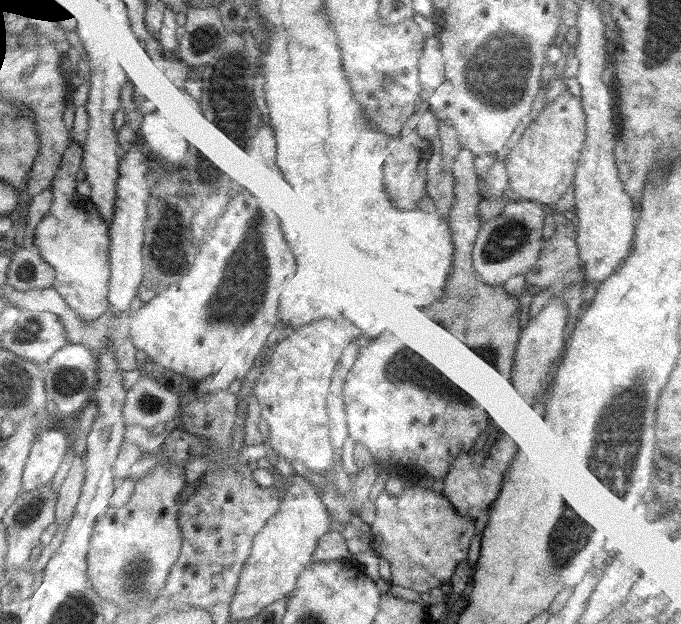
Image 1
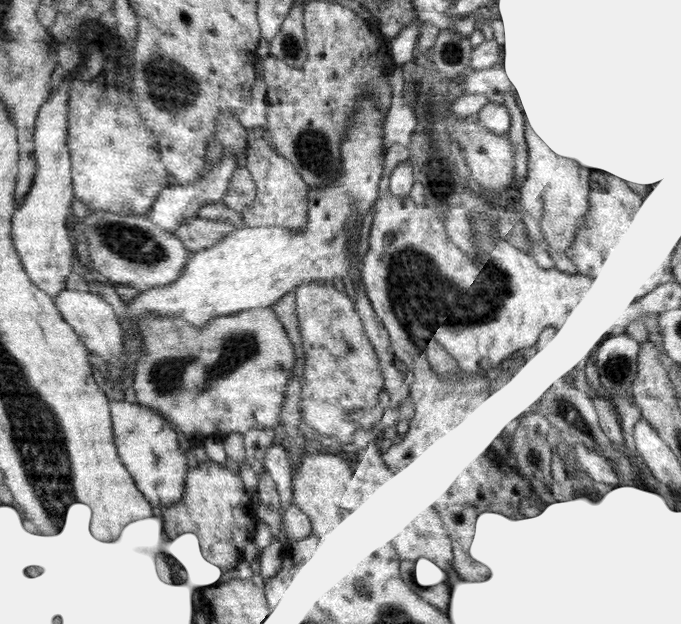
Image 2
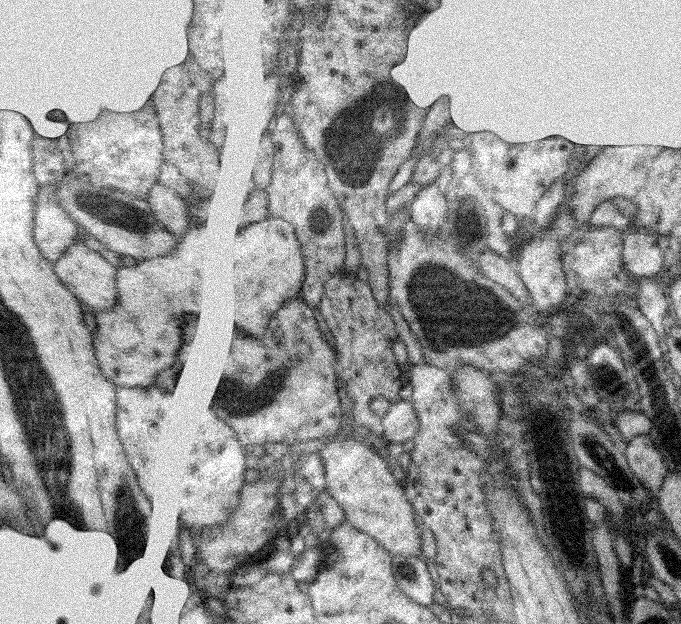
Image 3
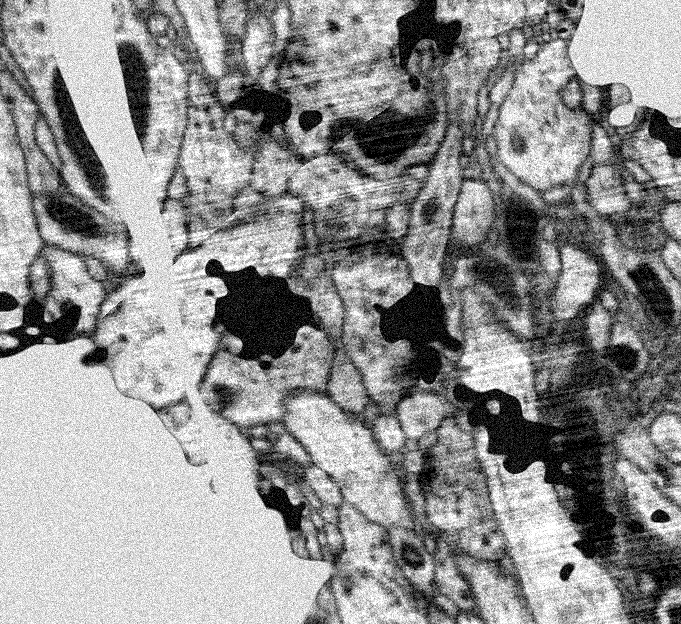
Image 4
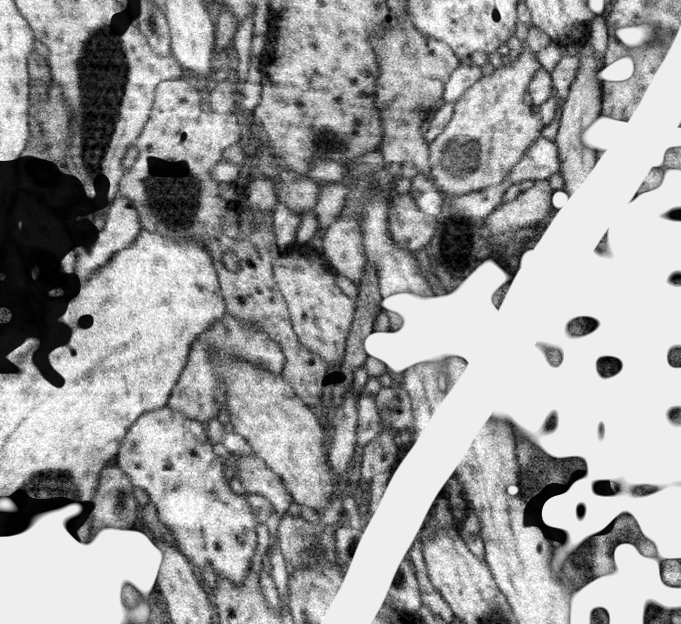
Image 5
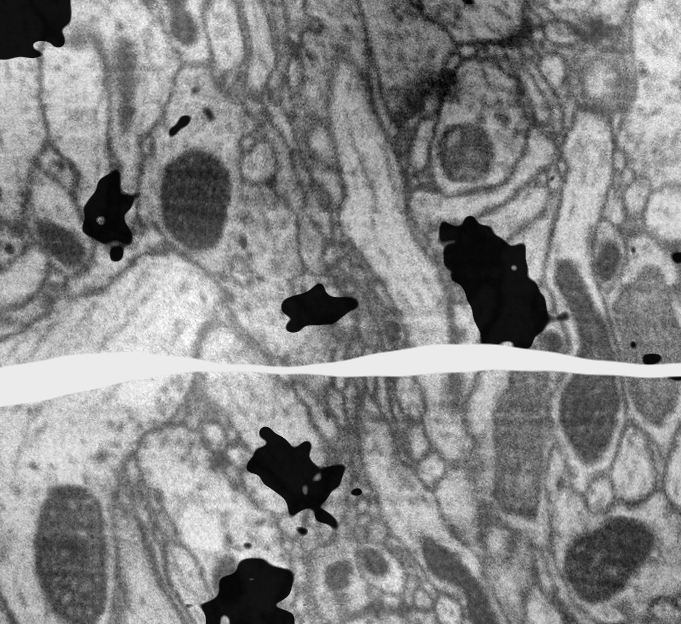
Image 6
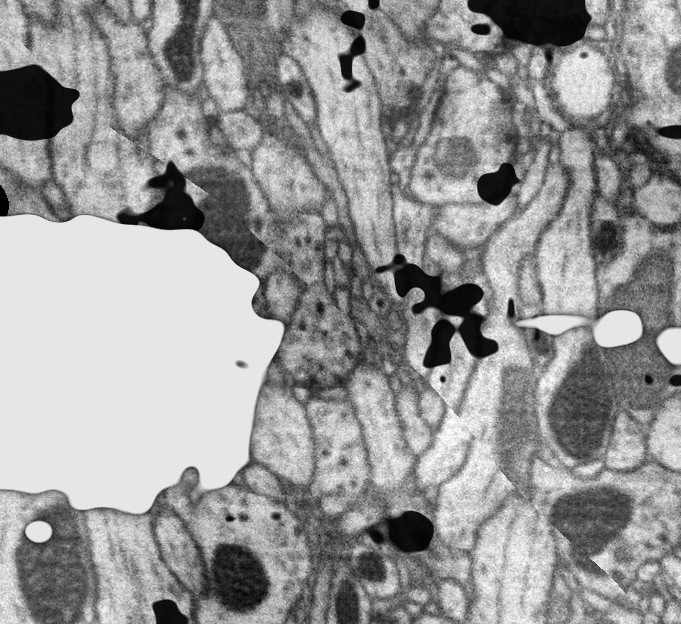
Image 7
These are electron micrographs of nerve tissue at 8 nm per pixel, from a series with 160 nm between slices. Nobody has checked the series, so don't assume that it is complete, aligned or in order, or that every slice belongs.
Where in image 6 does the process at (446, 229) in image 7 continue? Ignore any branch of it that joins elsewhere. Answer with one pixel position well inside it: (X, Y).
(499, 227)

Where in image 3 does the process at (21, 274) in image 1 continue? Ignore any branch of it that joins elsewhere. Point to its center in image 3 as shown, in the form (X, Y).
(642, 257)

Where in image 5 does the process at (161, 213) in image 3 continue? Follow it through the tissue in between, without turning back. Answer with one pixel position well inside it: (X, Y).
(123, 225)

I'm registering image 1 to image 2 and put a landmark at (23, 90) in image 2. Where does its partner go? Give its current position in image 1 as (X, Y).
(636, 100)

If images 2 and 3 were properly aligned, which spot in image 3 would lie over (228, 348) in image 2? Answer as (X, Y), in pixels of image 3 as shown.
(280, 355)

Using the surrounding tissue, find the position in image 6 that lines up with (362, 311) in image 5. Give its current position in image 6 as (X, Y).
(376, 317)

